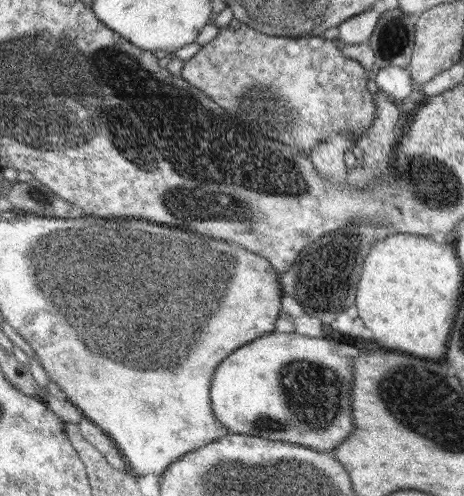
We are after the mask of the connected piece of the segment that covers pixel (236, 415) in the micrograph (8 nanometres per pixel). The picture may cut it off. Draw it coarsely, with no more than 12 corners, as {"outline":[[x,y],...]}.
{"outline":[[271,331],[210,378],[229,433],[328,453],[350,358]]}

